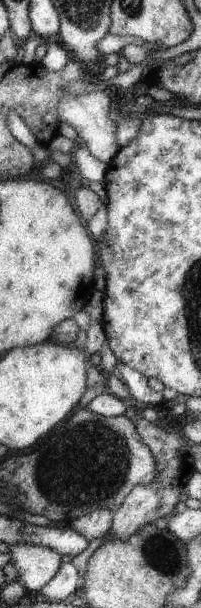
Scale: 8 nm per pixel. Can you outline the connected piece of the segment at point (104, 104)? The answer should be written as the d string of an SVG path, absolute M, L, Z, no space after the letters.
M104 86L96 92L88 92L80 96L64 94L60 98L60 104L56 104L56 116L60 118L60 124L68 124L76 132L78 142L84 144L90 156L94 156L102 164L112 164L112 160L116 160L116 152L120 152L120 146L116 144L116 138L114 138L116 126L108 118L108 112L112 108L114 108L114 98L110 90L106 90Z

